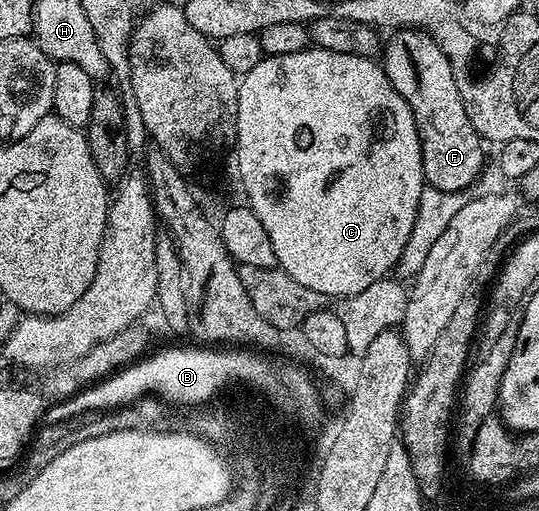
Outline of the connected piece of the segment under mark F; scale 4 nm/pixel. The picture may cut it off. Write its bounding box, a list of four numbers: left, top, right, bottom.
[383,29,485,192]

